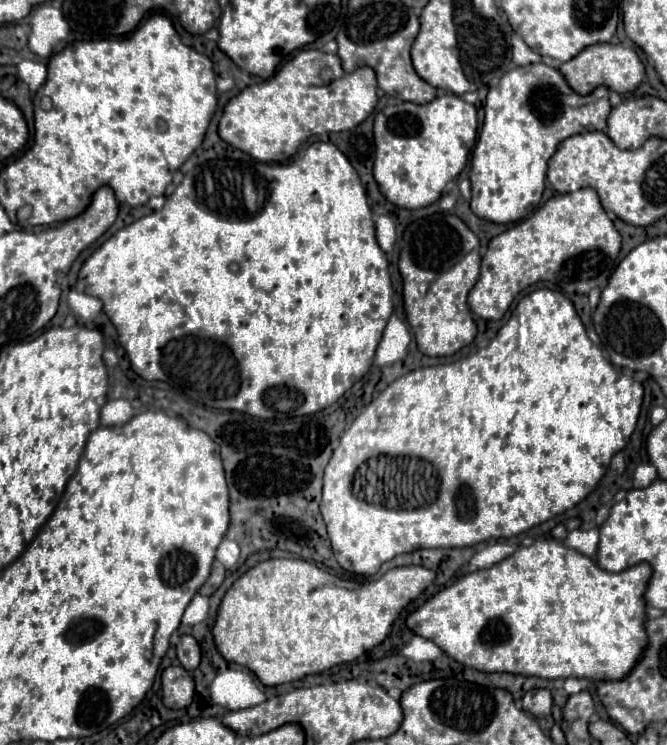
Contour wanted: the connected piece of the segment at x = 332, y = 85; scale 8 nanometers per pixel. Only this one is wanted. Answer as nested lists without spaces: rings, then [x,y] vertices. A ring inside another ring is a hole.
[[[301,50],[297,52],[281,70],[269,80],[247,86],[237,98],[233,98],[221,116],[219,136],[261,162],[285,162],[297,154],[301,144],[305,144],[315,134],[327,132],[343,132],[359,126],[377,106],[377,78],[373,68],[361,66],[352,74],[343,72],[341,62],[333,54],[325,54],[321,50]]]

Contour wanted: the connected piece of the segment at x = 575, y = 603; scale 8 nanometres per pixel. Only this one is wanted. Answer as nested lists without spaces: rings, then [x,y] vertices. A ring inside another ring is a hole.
[[[537,540],[527,548],[517,548],[515,554],[493,568],[465,574],[409,614],[407,626],[415,634],[433,640],[449,658],[479,672],[511,672],[553,680],[623,680],[647,648],[643,596],[651,574],[647,562],[613,574],[577,550],[565,548],[559,540]]]

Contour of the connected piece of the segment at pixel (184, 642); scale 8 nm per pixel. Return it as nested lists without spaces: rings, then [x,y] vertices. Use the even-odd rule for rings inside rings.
[[[181,636],[177,644],[177,658],[185,670],[195,670],[201,662],[201,648],[193,636]]]

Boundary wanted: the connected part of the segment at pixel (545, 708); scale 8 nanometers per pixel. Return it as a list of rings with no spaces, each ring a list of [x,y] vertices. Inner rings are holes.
[[[531,690],[523,696],[523,710],[531,716],[549,716],[553,706],[553,698],[549,690]]]

